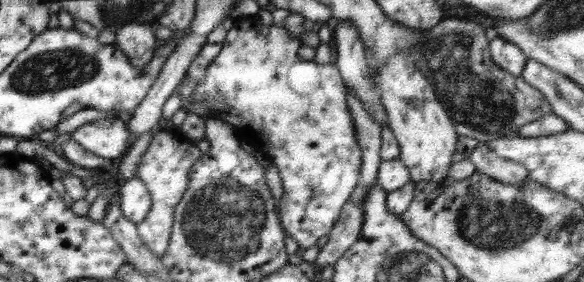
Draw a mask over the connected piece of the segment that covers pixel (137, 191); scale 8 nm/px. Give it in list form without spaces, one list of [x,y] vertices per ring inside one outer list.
[[[133,177],[131,179],[124,180],[124,185],[119,187],[117,197],[120,210],[122,211],[122,214],[129,219],[129,221],[133,221],[133,223],[137,225],[147,217],[147,213],[149,213],[149,209],[151,209],[151,194],[149,194],[147,186],[145,186],[145,183],[143,183],[141,179]]]

